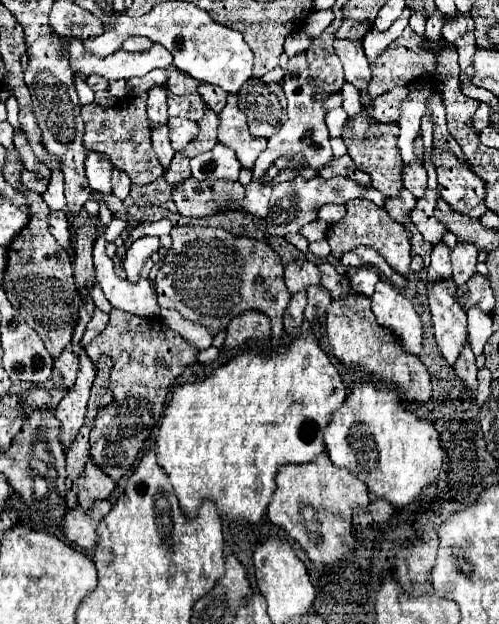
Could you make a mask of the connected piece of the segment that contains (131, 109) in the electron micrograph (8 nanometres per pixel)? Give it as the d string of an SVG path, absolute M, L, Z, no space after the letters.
M147 94L137 98L125 98L125 102L117 102L117 106L113 108L101 108L99 104L83 106L85 148L105 154L115 164L115 168L129 174L133 184L149 184L161 178L165 172L151 146L151 130L145 112L145 102L147 102Z

